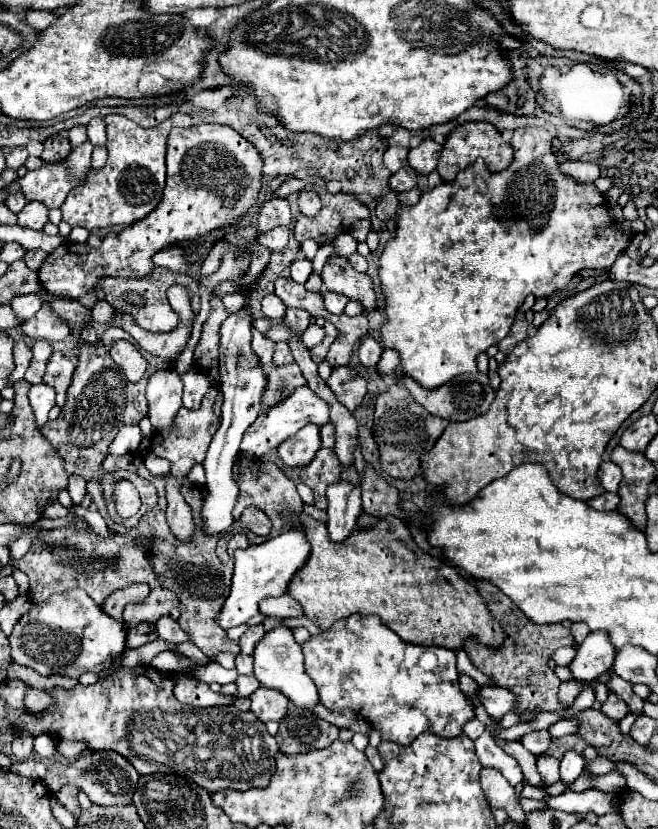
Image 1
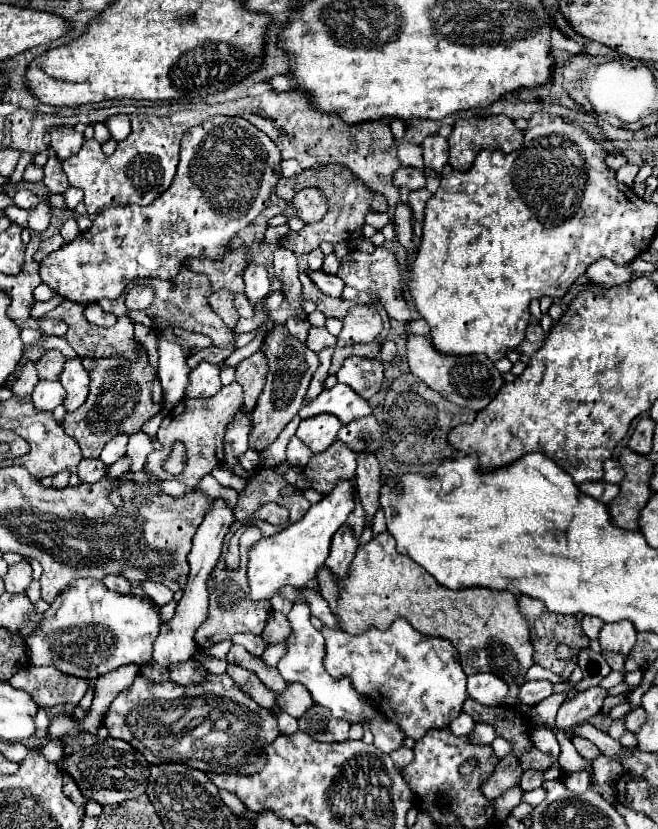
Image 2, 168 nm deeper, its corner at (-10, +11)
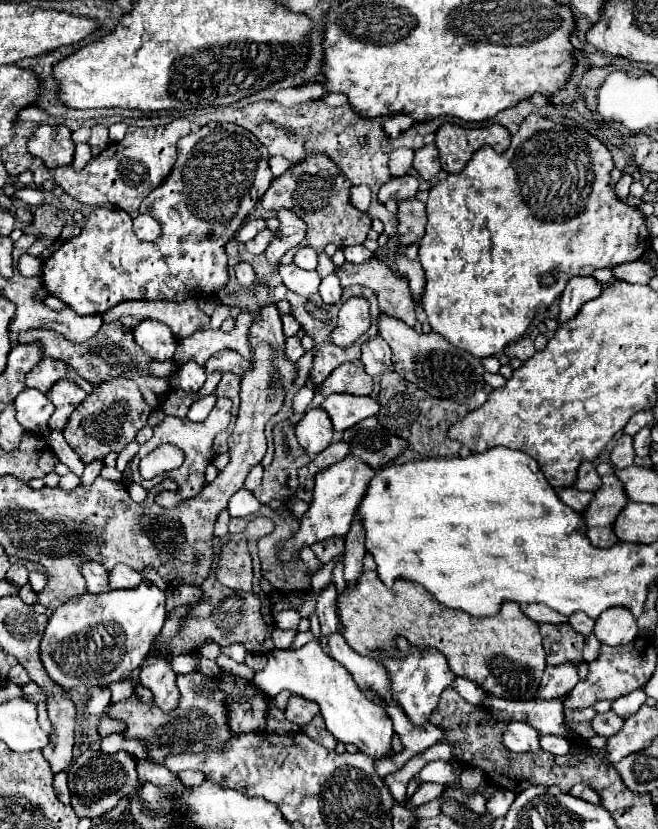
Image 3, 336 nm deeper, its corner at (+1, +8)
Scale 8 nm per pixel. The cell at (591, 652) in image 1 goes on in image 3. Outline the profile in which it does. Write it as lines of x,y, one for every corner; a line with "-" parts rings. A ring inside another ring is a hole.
610,607
596,619
594,633
600,639
600,643
616,647
630,643
638,635
638,625
628,607

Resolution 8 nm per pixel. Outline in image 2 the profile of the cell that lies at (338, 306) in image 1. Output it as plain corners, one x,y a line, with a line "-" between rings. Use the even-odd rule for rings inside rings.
315,270
315,272
309,272
309,278
329,296
333,298
339,298
343,294
343,280
339,276
331,276
331,274
323,274
321,270

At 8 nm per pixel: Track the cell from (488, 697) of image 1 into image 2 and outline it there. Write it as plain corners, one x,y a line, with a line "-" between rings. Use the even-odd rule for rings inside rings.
533,680
521,686
521,702
523,704
537,704
553,694
553,684
549,680

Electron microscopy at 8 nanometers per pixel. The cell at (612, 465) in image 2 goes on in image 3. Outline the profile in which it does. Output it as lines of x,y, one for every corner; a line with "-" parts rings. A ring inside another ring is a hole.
584,461
578,467
578,477
576,477
574,487
578,491
596,491
596,487
600,487
600,477
598,477
598,473
590,461

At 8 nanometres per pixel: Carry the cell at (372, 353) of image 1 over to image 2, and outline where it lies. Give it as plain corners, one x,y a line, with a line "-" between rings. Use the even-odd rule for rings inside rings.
385,340
385,342
383,342
383,346
381,346
381,352
379,352
379,360
381,360
381,362
391,362
395,356
397,356
395,342

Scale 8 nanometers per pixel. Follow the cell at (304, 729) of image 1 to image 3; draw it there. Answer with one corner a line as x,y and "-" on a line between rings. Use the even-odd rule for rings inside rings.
320,715
318,717
314,717
314,721
310,723
310,725
306,725
304,727
304,733
310,737
310,739
314,739
314,741
318,741
320,745
324,745
326,749
334,749
336,747
336,737
326,729
326,723
324,723
324,719
320,719

